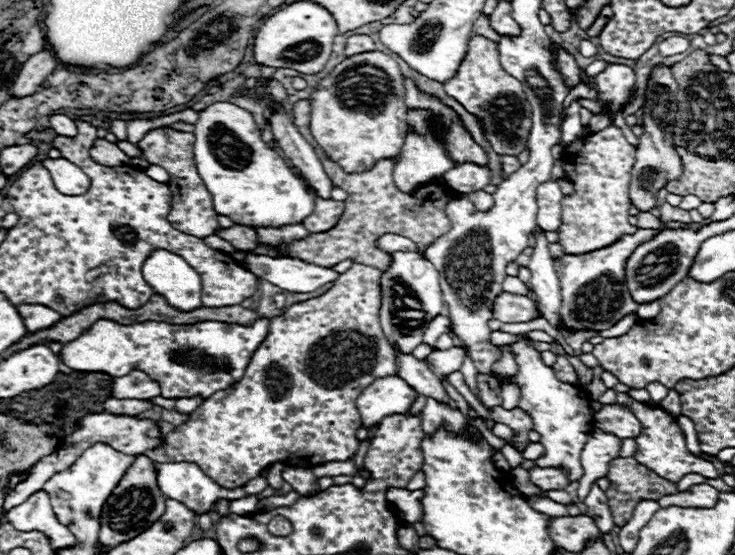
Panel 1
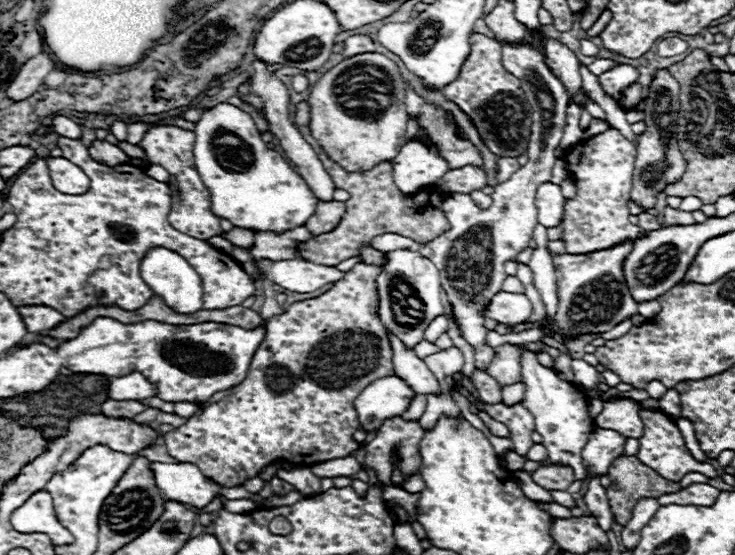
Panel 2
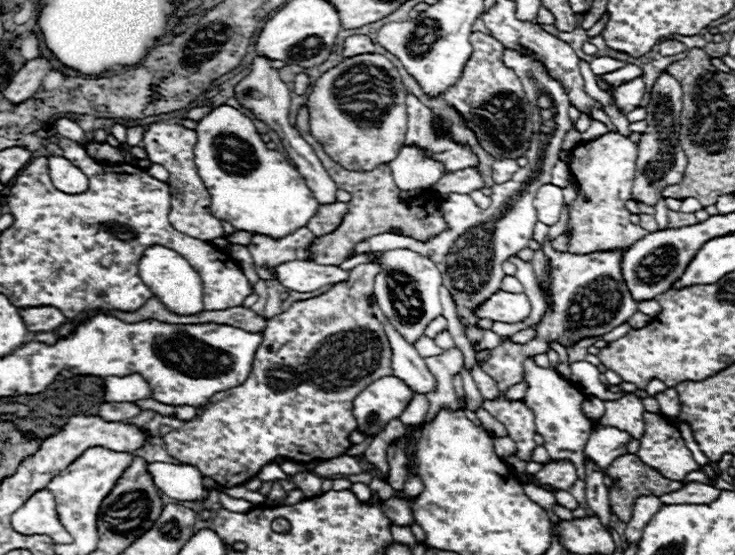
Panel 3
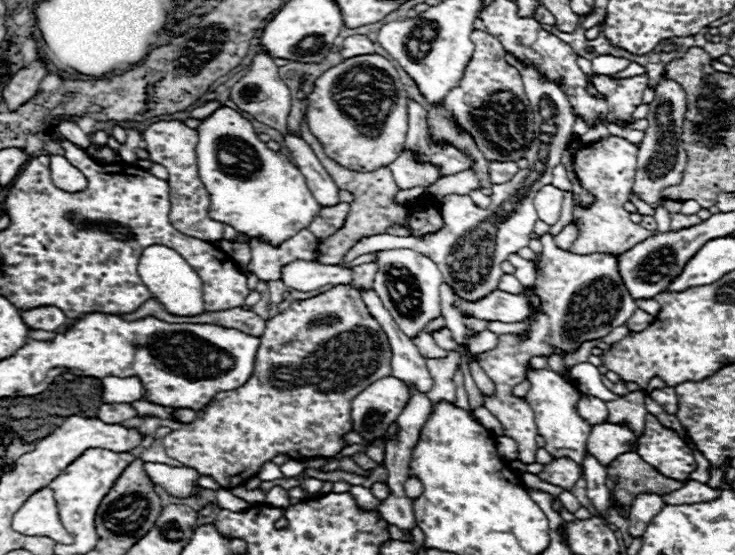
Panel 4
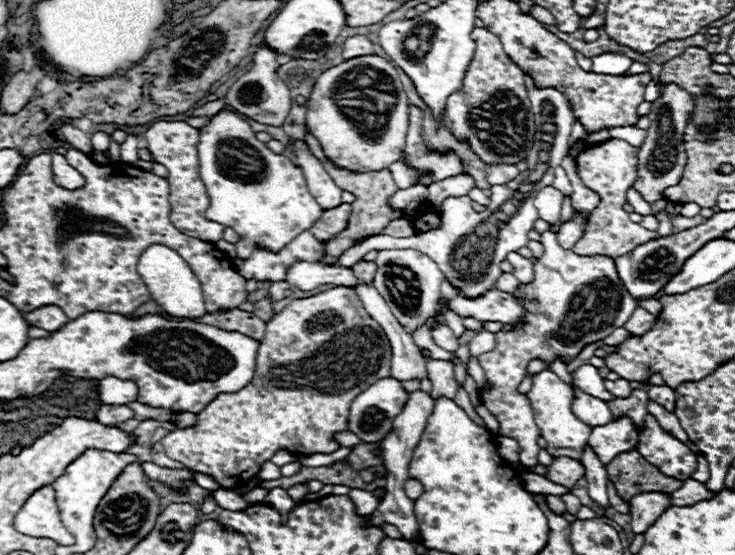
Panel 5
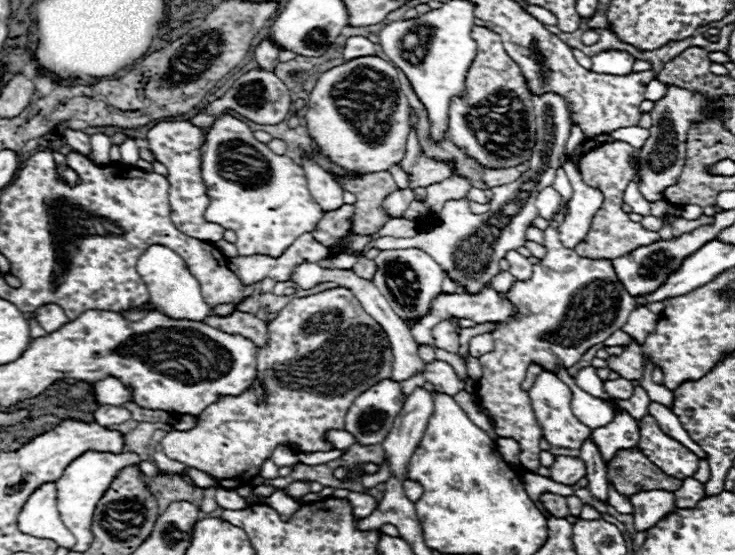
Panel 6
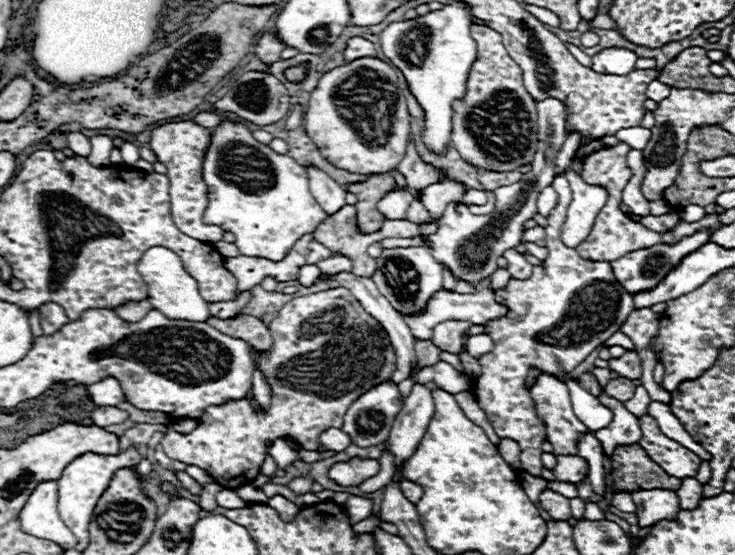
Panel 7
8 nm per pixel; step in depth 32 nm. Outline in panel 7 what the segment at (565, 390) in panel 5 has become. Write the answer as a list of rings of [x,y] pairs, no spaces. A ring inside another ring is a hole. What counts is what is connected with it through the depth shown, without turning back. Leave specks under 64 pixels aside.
[[[540,374],[536,384],[530,388],[530,396],[536,406],[538,418],[546,426],[546,440],[552,444],[554,456],[578,456],[578,442],[584,434],[588,434],[588,428],[574,416],[572,404],[570,404],[570,392],[564,382],[560,382],[556,376],[550,374]]]

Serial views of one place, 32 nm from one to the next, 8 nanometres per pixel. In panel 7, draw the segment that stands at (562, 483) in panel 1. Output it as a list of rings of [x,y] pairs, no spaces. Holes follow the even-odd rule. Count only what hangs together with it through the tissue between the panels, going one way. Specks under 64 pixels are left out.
[[[556,456],[556,466],[552,470],[554,480],[578,484],[588,474],[588,464],[580,456]]]

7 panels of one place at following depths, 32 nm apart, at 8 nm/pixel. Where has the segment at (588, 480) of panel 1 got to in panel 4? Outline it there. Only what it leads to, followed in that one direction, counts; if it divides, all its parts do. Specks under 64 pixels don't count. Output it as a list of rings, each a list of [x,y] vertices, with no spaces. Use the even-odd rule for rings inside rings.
[[[598,424],[590,432],[586,452],[606,468],[616,456],[628,452],[632,442],[636,442],[636,436],[626,426]]]

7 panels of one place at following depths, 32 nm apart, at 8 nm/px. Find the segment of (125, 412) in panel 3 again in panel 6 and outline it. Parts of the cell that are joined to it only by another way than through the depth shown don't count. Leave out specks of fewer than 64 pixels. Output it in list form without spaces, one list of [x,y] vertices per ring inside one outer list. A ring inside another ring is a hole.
[[[100,406],[96,412],[94,412],[94,420],[100,424],[100,426],[112,426],[112,424],[120,424],[120,422],[126,422],[130,420],[130,412],[122,406]]]

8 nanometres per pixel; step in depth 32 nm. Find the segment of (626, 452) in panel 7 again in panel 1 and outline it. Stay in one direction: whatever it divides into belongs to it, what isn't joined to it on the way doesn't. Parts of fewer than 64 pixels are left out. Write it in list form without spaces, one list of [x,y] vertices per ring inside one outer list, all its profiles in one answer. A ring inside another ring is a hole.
[[[634,458],[612,460],[610,468],[608,468],[608,480],[610,480],[610,488],[606,490],[606,498],[608,498],[608,506],[612,510],[616,526],[624,526],[630,520],[630,516],[640,500],[660,500],[662,496],[678,492],[674,482],[660,478],[656,472],[650,472],[648,468],[638,464]]]

